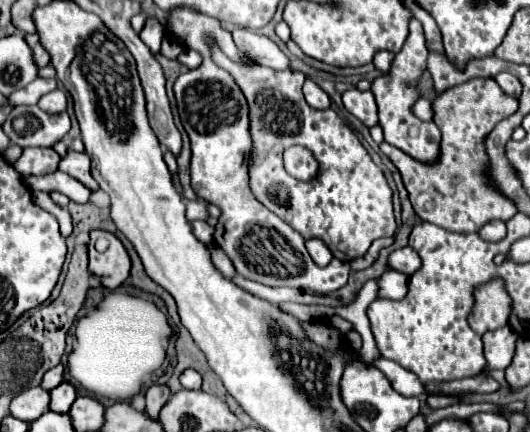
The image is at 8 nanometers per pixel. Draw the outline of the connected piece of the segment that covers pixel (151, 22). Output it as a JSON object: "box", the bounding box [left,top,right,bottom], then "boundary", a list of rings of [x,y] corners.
{"box":[140,16,164,54],"boundary":[[[156,16],[146,18],[146,24],[140,32],[140,38],[152,50],[152,54],[156,54],[160,50],[160,44],[162,44],[162,38],[164,38],[164,26],[160,24],[160,20]]]}

